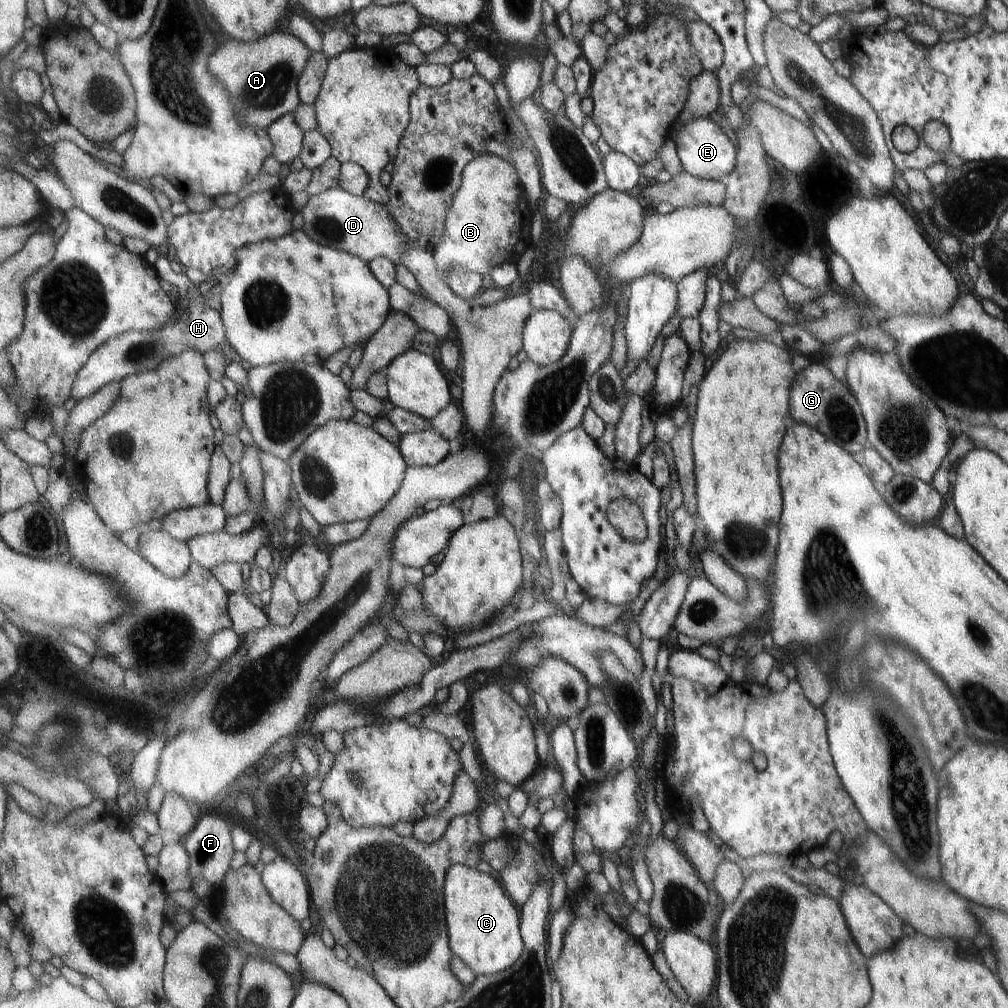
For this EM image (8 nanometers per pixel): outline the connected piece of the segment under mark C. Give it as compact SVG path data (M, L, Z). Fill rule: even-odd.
M454 864L446 874L447 932L450 949L474 972L476 977L497 975L511 968L521 958L524 937L521 928L521 908L505 888L488 873L469 865Z

